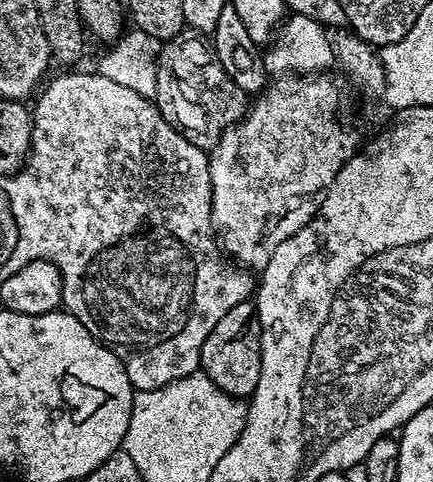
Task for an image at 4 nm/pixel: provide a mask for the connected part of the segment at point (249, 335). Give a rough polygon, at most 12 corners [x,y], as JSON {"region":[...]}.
{"region":[[254,300],[209,331],[199,369],[231,397],[261,379]]}

